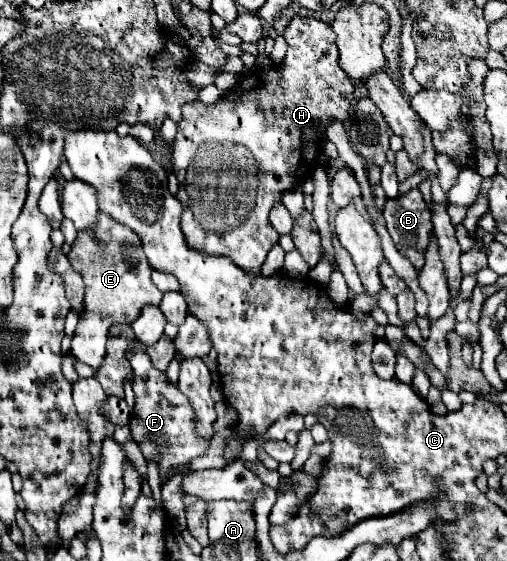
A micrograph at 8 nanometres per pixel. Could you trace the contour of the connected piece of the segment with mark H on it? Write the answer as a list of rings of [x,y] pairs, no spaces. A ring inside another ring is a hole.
[[[294,16],[284,30],[288,42],[282,64],[272,68],[254,68],[238,84],[220,96],[216,104],[184,104],[178,122],[178,134],[172,144],[172,168],[178,176],[178,200],[184,206],[182,232],[188,244],[200,252],[228,256],[244,272],[260,272],[268,250],[278,244],[278,232],[268,220],[268,212],[280,202],[282,192],[302,184],[318,166],[320,128],[350,118],[354,86],[338,66],[336,32],[324,20],[314,16]]]

